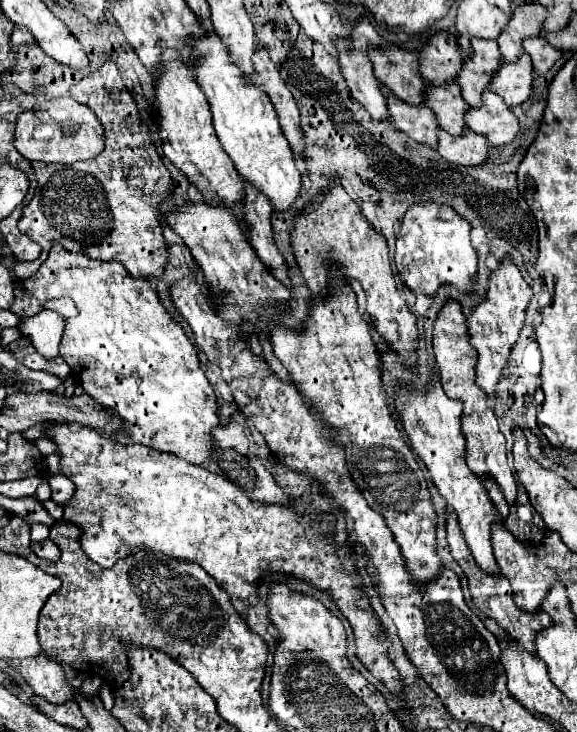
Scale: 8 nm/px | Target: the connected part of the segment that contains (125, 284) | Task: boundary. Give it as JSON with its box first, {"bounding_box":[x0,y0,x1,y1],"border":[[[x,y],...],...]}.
{"bounding_box":[10,245,220,465],"border":[[[54,245],[50,249],[50,257],[36,271],[36,275],[14,281],[14,301],[10,311],[22,317],[32,317],[44,309],[46,301],[58,297],[70,297],[78,307],[78,315],[68,319],[60,343],[60,355],[70,365],[74,373],[72,377],[82,385],[82,389],[100,405],[110,407],[124,419],[124,427],[112,435],[112,441],[122,445],[140,443],[158,451],[174,453],[190,463],[212,465],[214,443],[210,433],[220,425],[216,415],[216,397],[204,371],[200,369],[194,345],[184,329],[160,305],[150,279],[132,279],[126,267],[116,261],[90,259],[88,255],[64,251],[64,247]]]}

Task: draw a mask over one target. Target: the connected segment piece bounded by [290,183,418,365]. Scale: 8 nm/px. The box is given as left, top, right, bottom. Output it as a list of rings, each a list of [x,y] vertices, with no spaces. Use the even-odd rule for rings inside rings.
[[[332,183],[328,189],[320,193],[320,199],[306,205],[294,217],[294,229],[290,233],[290,245],[294,249],[296,263],[302,271],[312,293],[320,295],[328,287],[328,273],[326,273],[326,259],[334,257],[338,265],[346,265],[348,275],[356,277],[362,283],[366,293],[366,313],[370,315],[376,331],[380,337],[392,345],[396,351],[404,355],[404,361],[414,365],[416,363],[416,317],[410,313],[408,305],[400,299],[388,257],[388,245],[380,231],[376,231],[360,211],[360,205],[346,193],[344,187]]]

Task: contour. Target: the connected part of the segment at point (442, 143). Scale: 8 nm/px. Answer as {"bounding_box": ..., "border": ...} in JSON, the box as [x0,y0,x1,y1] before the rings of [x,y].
{"bounding_box":[436,127,488,165],"border":[[[464,127],[464,135],[454,137],[446,131],[438,131],[436,151],[448,163],[456,165],[482,165],[488,157],[488,143],[484,135],[478,135]]]}

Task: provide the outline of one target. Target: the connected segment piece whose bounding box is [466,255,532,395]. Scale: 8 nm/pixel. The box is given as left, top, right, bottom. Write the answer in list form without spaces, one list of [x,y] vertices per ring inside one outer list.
[[[506,255],[500,259],[498,269],[494,269],[488,277],[488,289],[484,301],[480,301],[476,307],[472,307],[472,313],[466,317],[468,325],[468,343],[478,353],[476,363],[476,383],[488,393],[494,395],[494,385],[502,377],[502,367],[506,365],[508,351],[516,343],[518,333],[524,323],[524,309],[532,297],[532,289],[522,279],[518,267],[512,263],[512,257]]]

